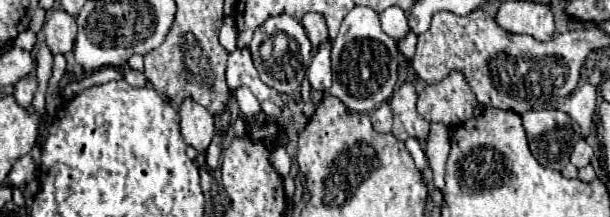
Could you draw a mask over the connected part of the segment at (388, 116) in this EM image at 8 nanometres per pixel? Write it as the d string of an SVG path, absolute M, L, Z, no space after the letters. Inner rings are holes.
M383 101L373 113L371 113L371 121L377 133L389 133L391 131L391 123L393 123L393 113L387 101Z

